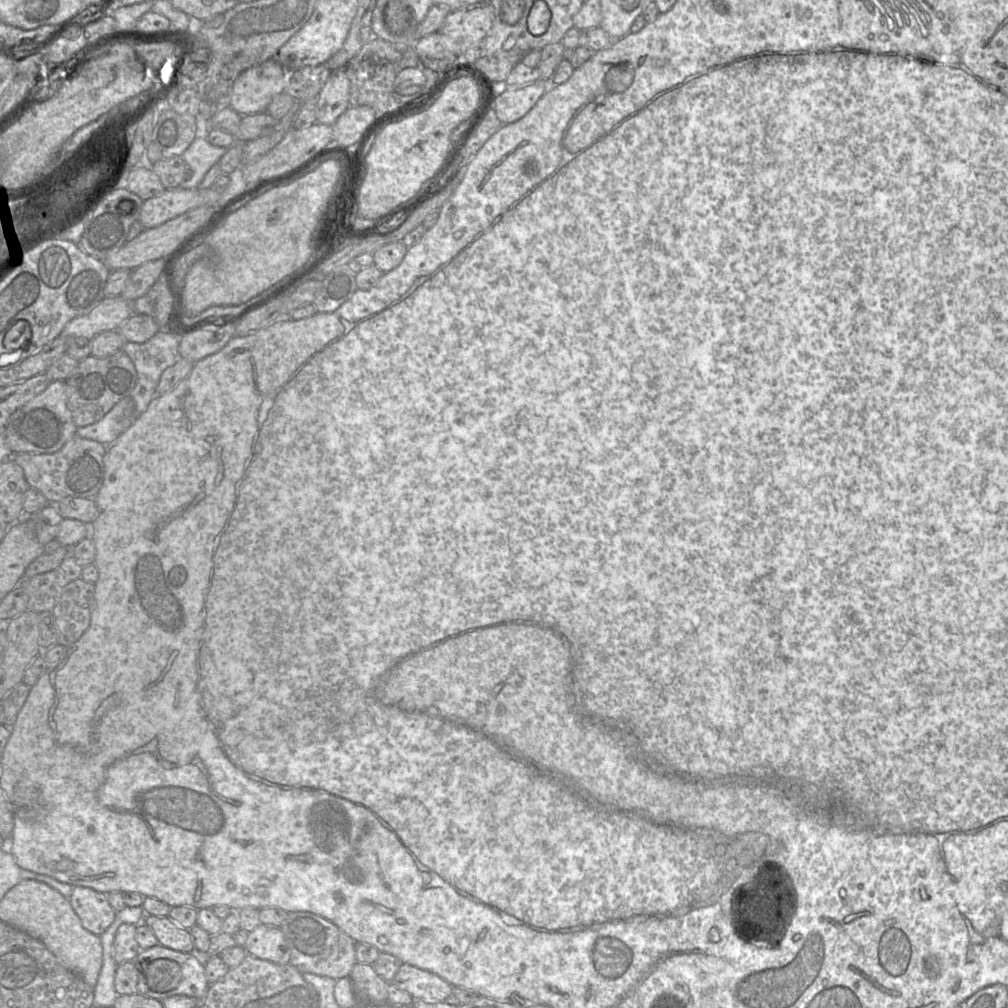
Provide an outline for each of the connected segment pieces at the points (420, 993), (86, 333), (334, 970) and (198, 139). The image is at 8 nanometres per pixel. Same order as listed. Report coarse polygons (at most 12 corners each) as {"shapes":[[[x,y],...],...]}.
{"shapes":[[[405,963],[389,983],[414,1000],[443,1002],[453,986]],[[105,297],[88,314],[69,321],[59,335],[92,340],[118,329],[133,303]],[[311,912],[279,927],[301,973],[349,977],[356,942]],[[198,134],[181,155],[189,176],[177,187],[198,187],[226,151]]]}

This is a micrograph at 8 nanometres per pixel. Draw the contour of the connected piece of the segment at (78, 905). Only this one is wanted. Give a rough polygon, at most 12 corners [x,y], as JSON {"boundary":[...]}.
{"boundary":[[76,886],[69,901],[83,927],[102,935],[116,911],[105,893]]}

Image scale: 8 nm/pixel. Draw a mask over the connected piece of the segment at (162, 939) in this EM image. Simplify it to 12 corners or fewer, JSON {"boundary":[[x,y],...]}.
{"boundary":[[145,915],[143,921],[159,944],[194,952],[189,930],[167,917]]}

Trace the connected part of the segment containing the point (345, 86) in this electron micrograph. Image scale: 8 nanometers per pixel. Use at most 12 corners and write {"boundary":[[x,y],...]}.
{"boundary":[[345,68],[333,71],[316,98],[316,120],[333,125],[350,106]]}

